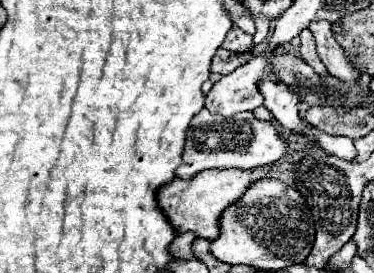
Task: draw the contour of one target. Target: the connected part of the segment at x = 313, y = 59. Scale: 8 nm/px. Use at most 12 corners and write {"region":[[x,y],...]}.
{"region":[[309,29],[299,33],[299,55],[321,77],[327,75]]}

